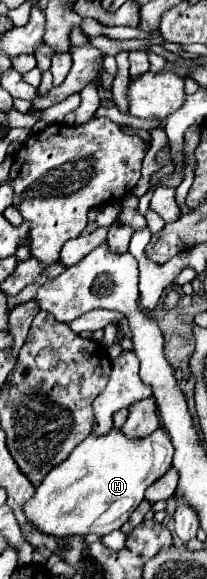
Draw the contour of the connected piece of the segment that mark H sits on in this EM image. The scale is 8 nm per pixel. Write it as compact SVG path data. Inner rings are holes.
M119 428L103 436L91 432L63 464L51 468L35 496L25 504L25 516L37 530L55 538L73 534L105 536L129 520L145 490L171 468L173 455L173 444L163 428L147 438L129 438Z

